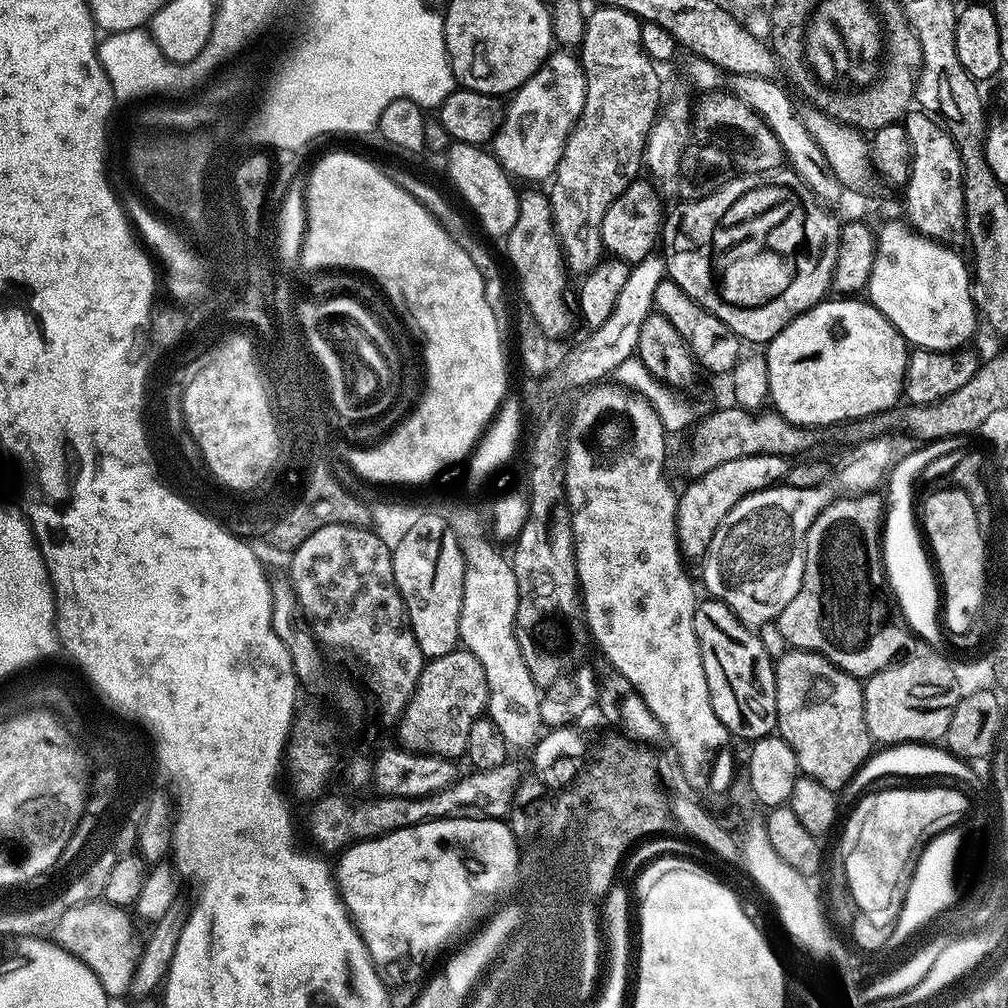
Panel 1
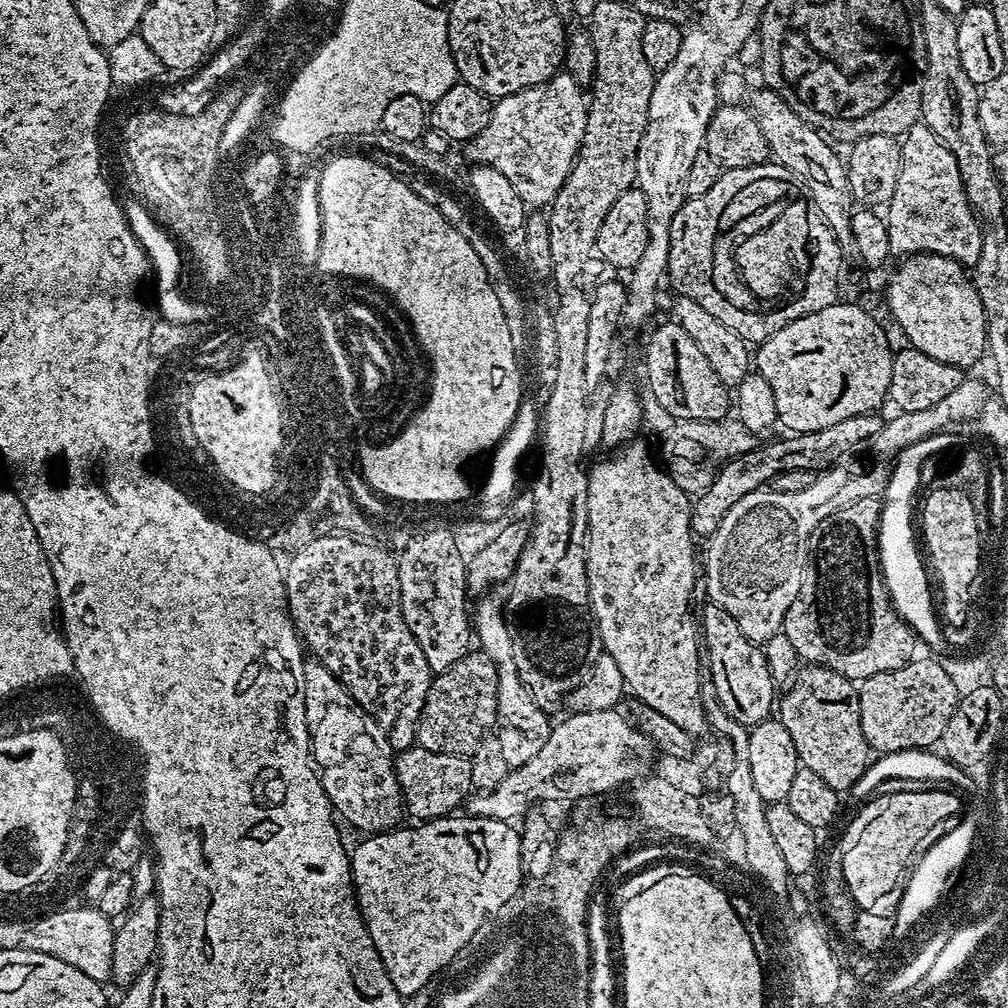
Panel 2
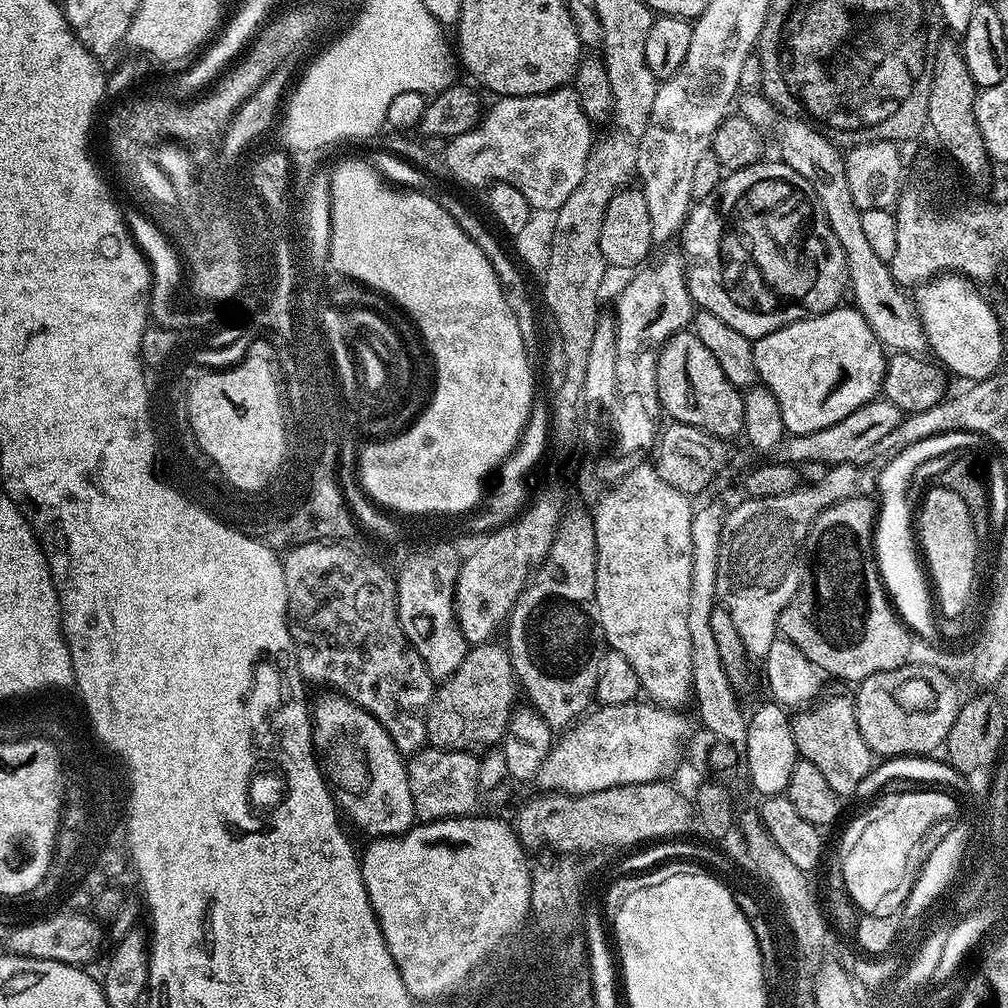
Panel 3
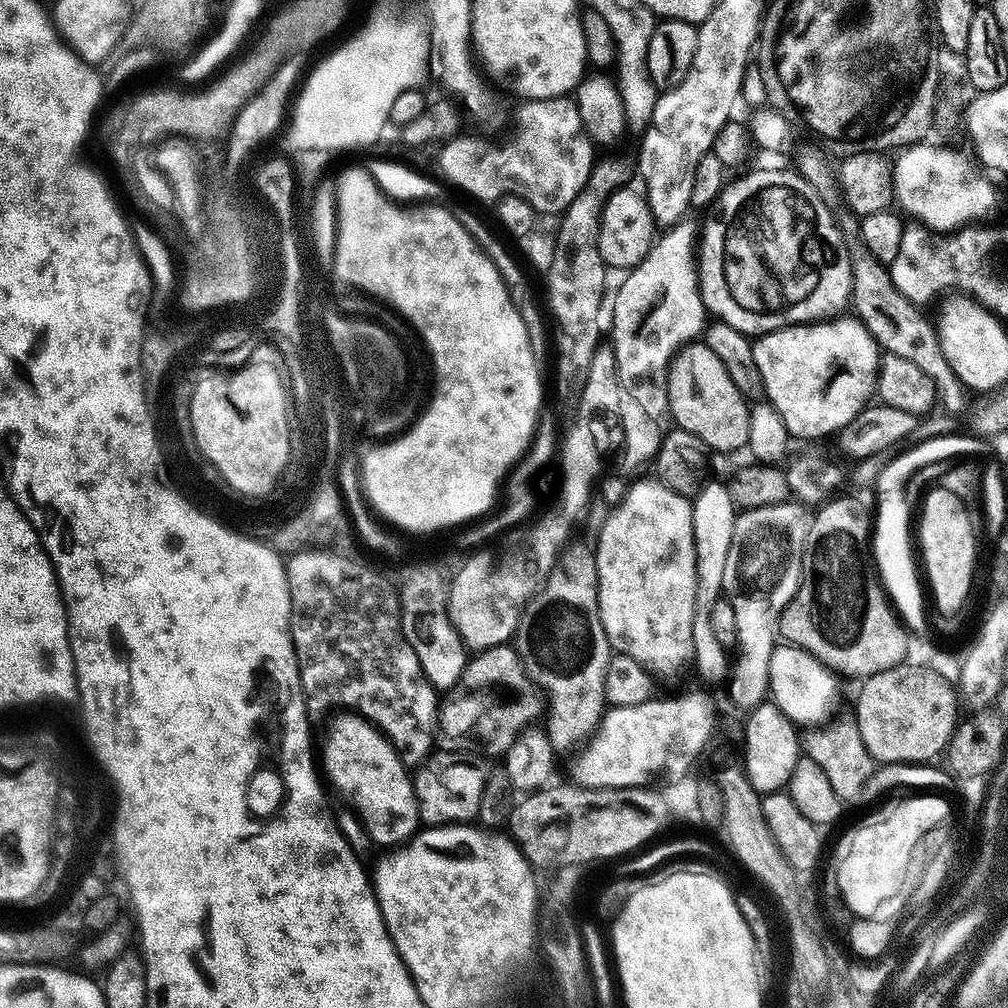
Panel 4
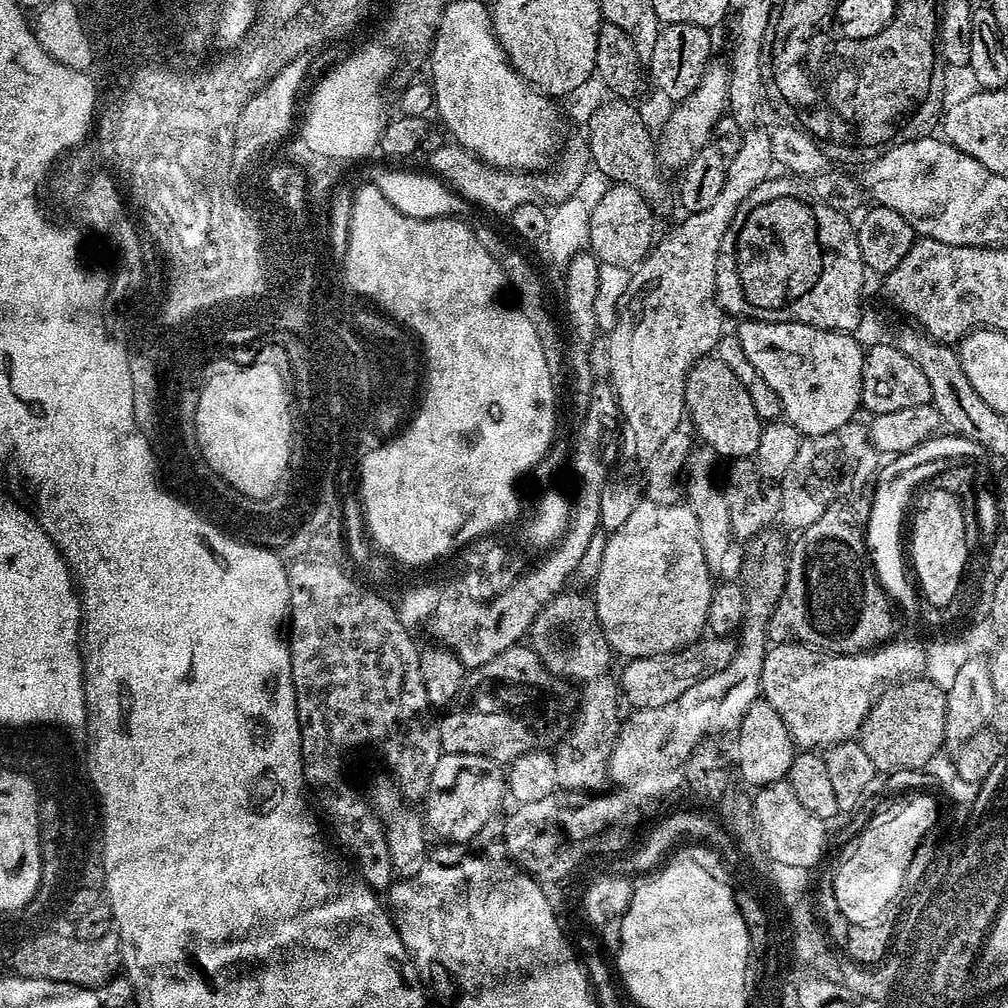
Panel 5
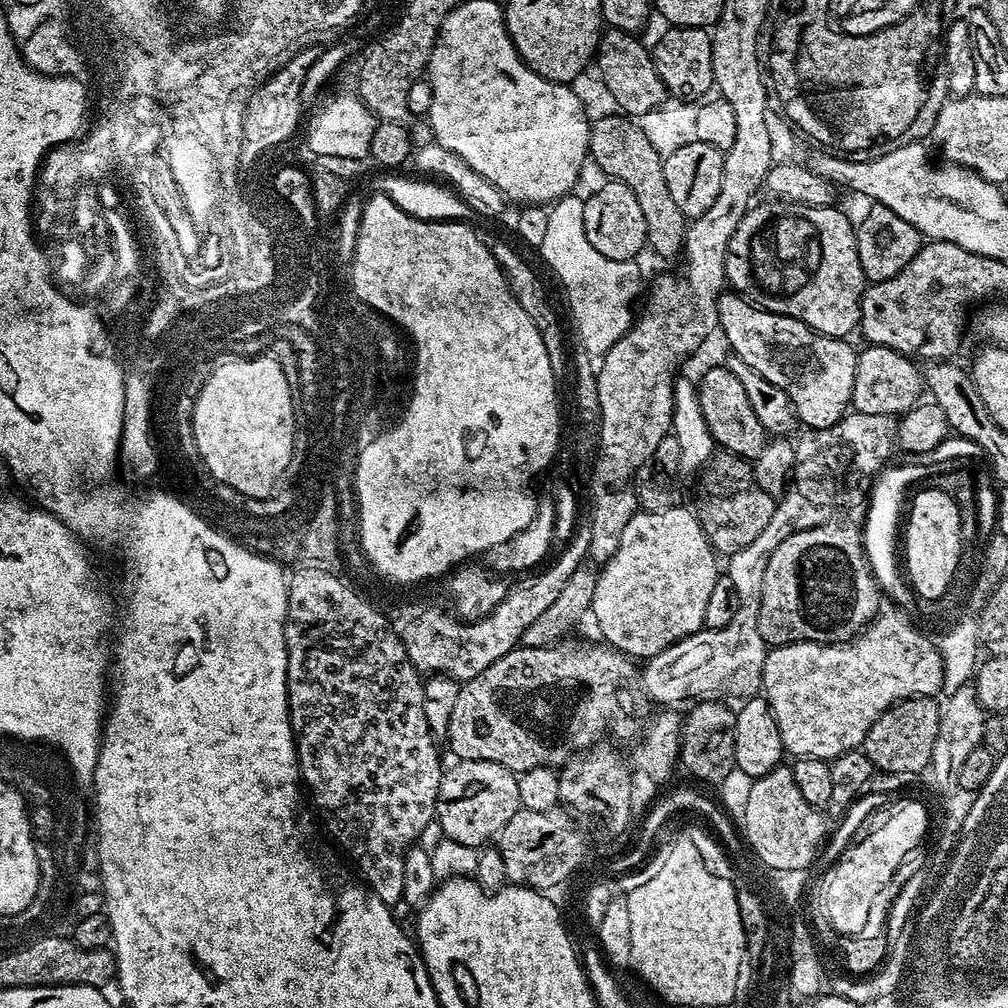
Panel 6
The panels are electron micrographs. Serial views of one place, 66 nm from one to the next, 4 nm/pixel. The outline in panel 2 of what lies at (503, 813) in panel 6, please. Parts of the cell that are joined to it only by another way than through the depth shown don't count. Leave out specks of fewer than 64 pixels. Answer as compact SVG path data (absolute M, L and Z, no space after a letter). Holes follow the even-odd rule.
M413 746L404 752L395 753L396 757L396 777L400 792L404 796L404 807L407 815L413 816L413 821L427 822L438 820L441 816L447 816L455 813L456 808L467 801L470 793L473 791L471 782L471 762L469 757L455 756L454 754L434 754L434 750L426 750L419 746Z

